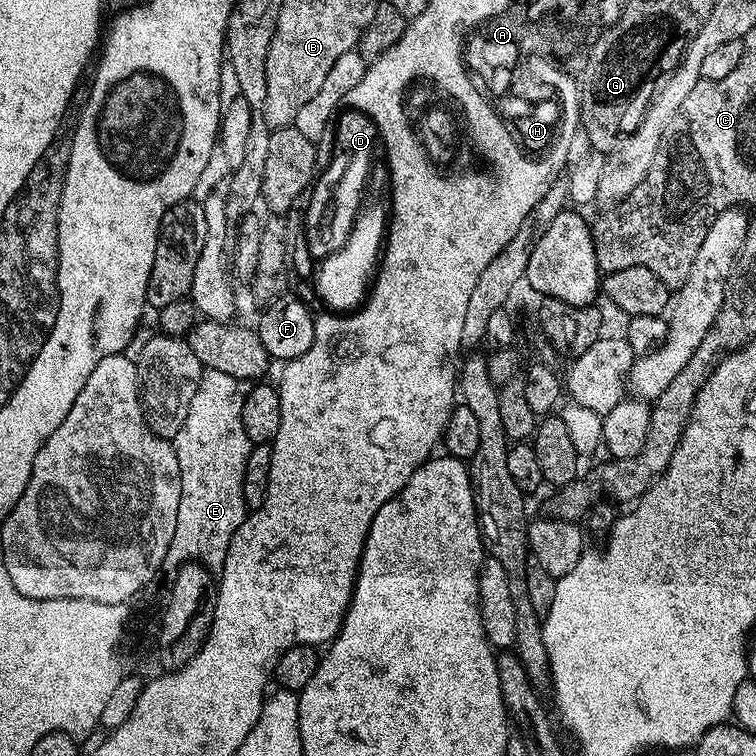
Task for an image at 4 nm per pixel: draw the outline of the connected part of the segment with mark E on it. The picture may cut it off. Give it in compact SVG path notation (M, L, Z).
M214 370L210 376L211 378L201 378L198 382L198 390L194 390L194 398L190 398L190 414L186 414L186 422L182 430L178 430L174 441L178 454L178 470L182 478L182 498L178 502L178 522L174 526L174 538L170 538L170 550L164 559L164 568L168 570L181 568L189 562L199 562L209 572L219 573L226 562L230 538L234 538L246 515L242 478L246 470L246 458L252 453L254 445L242 426L242 402L246 402L250 384L247 380L222 374L222 370Z

